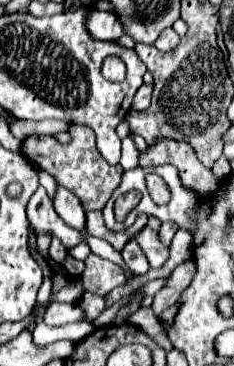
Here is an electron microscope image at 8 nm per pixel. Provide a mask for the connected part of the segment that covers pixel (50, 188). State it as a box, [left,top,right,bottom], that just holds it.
[31,165,55,197]

